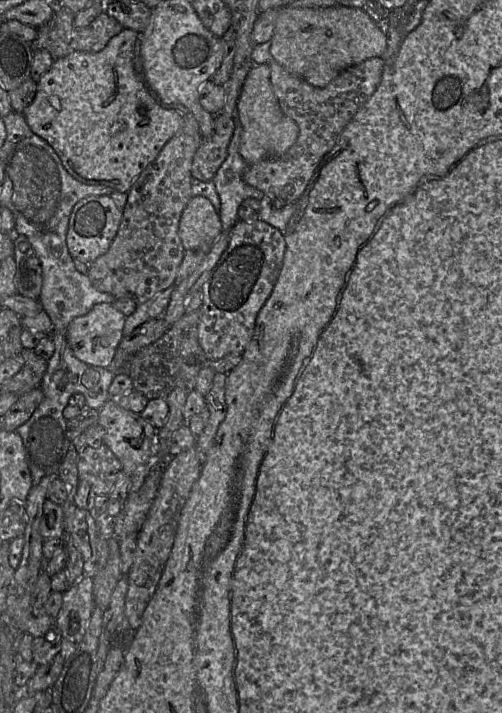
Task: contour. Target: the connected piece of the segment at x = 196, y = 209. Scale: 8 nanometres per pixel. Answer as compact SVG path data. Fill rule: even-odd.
M193 196L179 222L179 237L185 251L208 253L223 232L219 214L204 196Z

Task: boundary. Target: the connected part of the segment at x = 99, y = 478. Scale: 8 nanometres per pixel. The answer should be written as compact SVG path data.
M108 447L86 448L78 454L79 481L87 482L96 496L109 496L122 466Z

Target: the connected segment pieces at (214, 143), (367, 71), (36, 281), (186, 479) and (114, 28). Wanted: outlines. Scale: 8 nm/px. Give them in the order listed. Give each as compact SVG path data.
M222 113L213 115L214 131L210 137L202 139L202 142L197 149L192 161L192 177L200 181L212 181L218 169L227 157L228 146L235 129L234 120L231 116L227 116Z
M374 57L350 66L324 88L314 87L292 75L273 58L268 64L271 85L280 108L297 124L299 133L295 144L283 156L248 165L243 180L263 192L276 207L280 202L295 204L304 193L323 157L332 150L343 129L375 92L381 81L384 62L380 57Z
M14 236L17 294L38 300L42 290L42 267L35 250L25 236Z
M195 447L170 458L163 467L160 486L137 536L134 562L128 573L125 617L134 631L140 627L144 611L157 589L174 543L181 511L200 471L201 464Z
M55 5L51 19L37 28L37 37L31 43L34 49L48 50L54 59L67 56L73 52L97 52L102 50L109 40L119 34L124 27L105 11L101 12L88 26L78 28L74 25L75 13L70 9Z

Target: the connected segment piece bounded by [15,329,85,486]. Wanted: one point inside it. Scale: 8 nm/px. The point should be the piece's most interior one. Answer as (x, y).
(45, 442)

